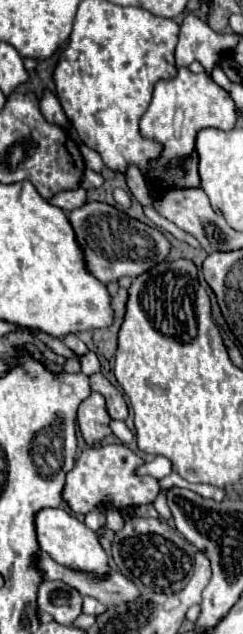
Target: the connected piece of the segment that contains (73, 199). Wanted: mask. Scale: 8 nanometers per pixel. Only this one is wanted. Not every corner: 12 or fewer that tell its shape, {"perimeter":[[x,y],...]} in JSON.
{"perimeter":[[81,186],[65,190],[51,200],[67,212],[81,208],[87,194]]}

